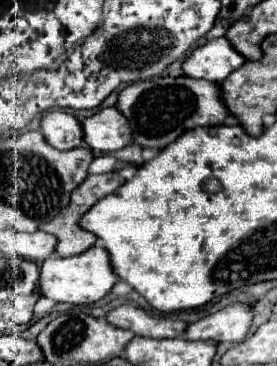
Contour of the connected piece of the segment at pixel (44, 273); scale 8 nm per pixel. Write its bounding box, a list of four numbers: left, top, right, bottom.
[40,246,118,304]

